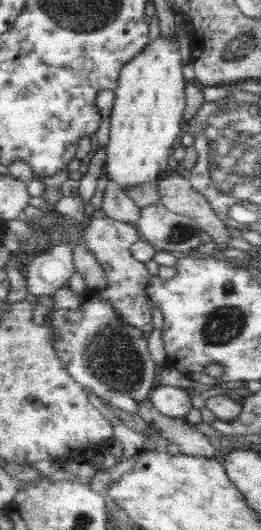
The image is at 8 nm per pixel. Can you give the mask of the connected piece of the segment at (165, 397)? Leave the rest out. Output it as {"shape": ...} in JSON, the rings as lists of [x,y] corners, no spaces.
{"shape":[[[160,385],[152,392],[150,401],[158,411],[170,418],[186,419],[188,412],[192,410],[192,397],[184,388],[176,386]]]}

